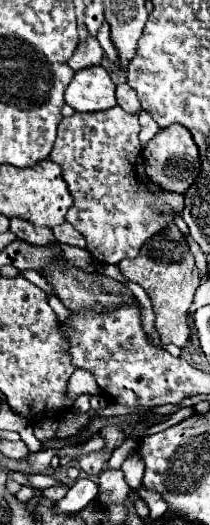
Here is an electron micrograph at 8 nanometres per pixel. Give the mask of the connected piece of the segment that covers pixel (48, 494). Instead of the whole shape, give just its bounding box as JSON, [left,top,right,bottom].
[41,484,69,500]

